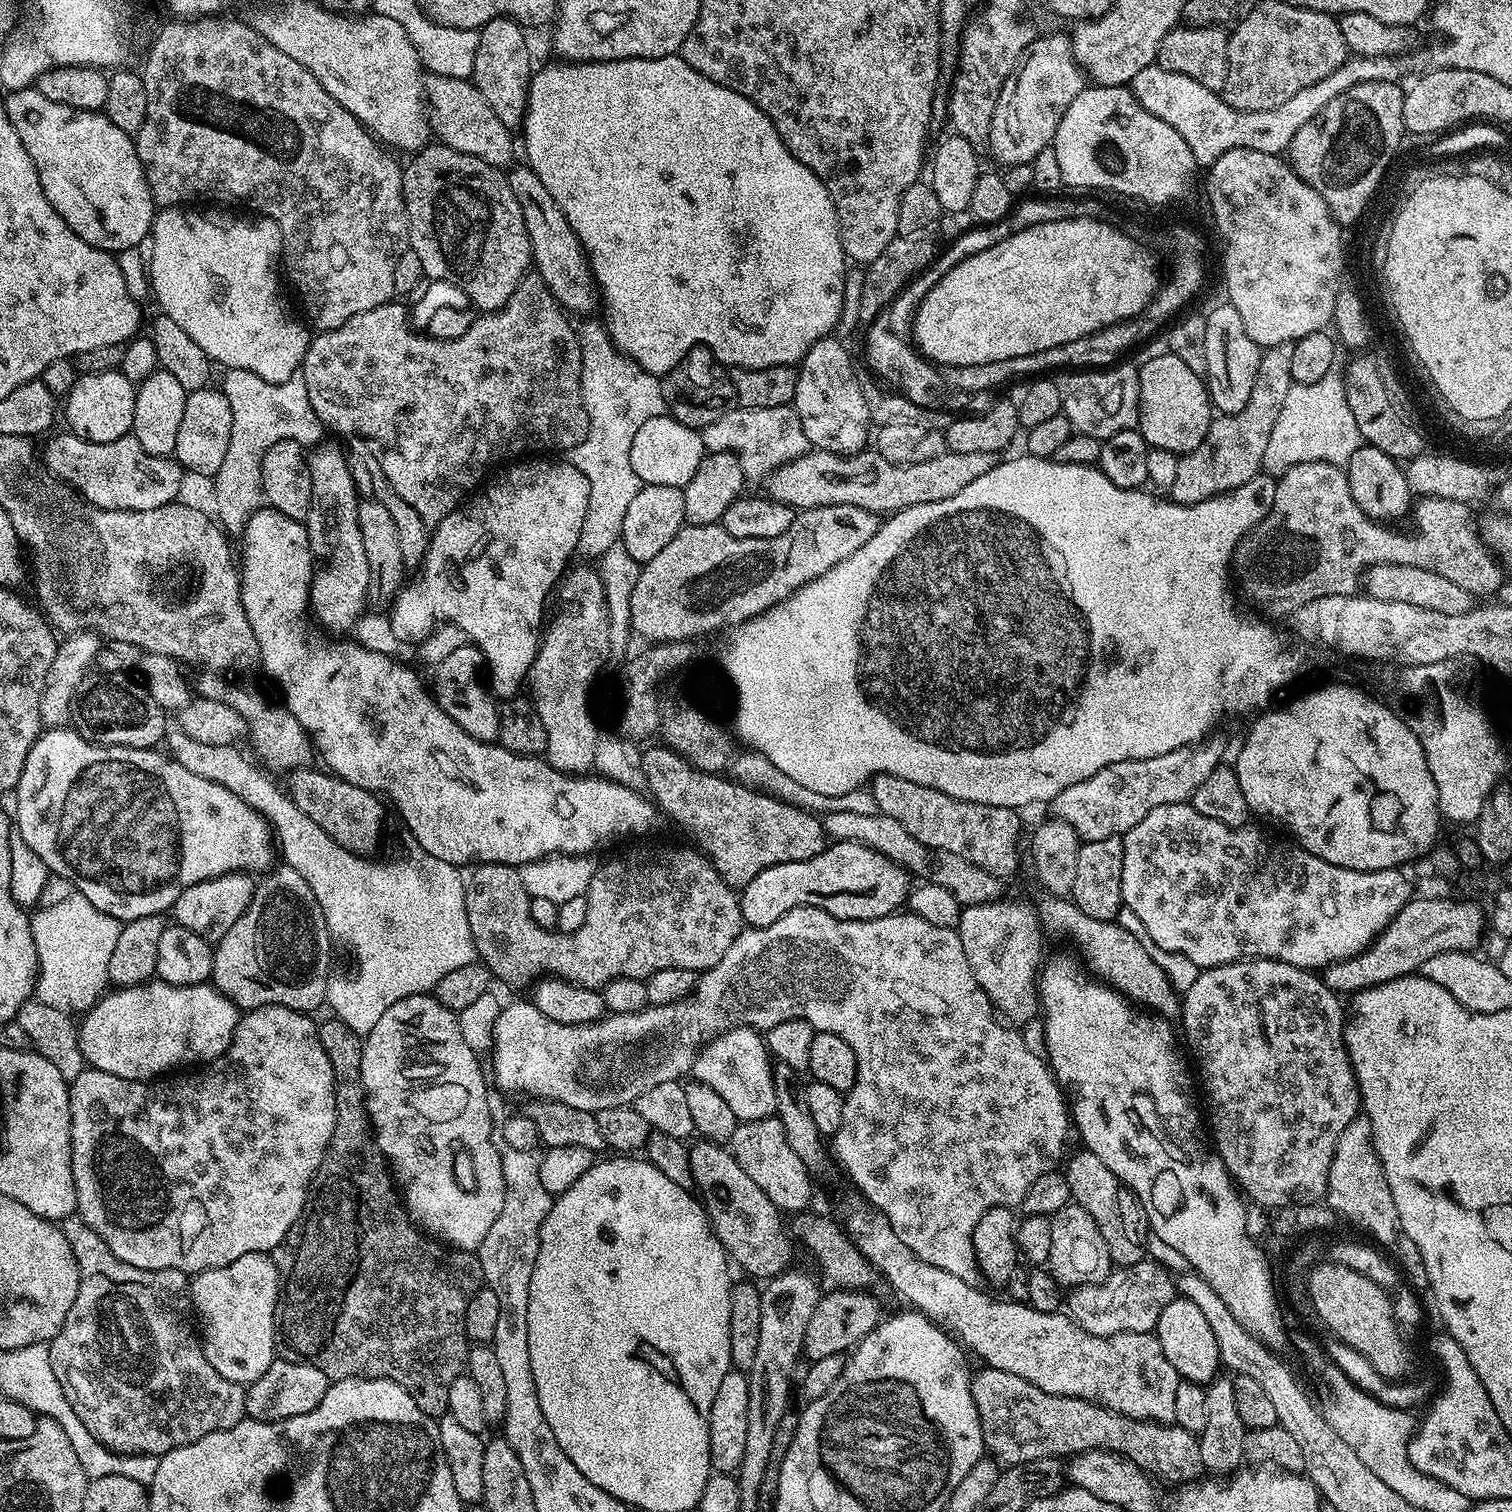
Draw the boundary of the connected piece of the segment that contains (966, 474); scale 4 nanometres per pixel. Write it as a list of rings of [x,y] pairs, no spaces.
[[[874,446],[848,456],[811,449],[801,457],[804,460],[804,504],[800,504],[797,511],[814,506],[854,505],[877,514],[891,514],[911,505],[953,497],[980,473],[980,458],[975,453],[946,451],[929,461],[910,464],[888,462],[877,454]]]

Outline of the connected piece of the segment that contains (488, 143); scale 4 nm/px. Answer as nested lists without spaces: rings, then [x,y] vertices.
[[[425,75],[424,98],[435,139],[439,143],[462,154],[482,158],[482,162],[501,170],[513,163],[513,135],[502,122],[498,122],[498,114],[494,114],[494,110],[486,106],[486,98],[482,98],[471,79],[451,80],[445,76]]]

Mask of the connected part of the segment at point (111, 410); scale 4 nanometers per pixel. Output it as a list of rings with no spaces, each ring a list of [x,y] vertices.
[[[118,370],[115,372],[103,372],[102,374],[77,375],[74,386],[68,391],[67,397],[62,404],[63,419],[64,416],[68,419],[68,424],[66,424],[67,431],[90,442],[114,442],[118,438],[129,435],[134,422],[136,390],[137,385],[132,384],[130,378],[126,378]]]

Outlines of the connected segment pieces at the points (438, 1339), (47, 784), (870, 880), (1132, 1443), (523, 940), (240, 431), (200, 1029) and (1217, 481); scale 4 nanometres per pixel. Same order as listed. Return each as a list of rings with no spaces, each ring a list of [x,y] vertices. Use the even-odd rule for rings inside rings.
[[[335,1018],[327,1019],[322,1022],[319,1021],[316,1033],[322,1042],[322,1050],[326,1050],[326,1058],[330,1058],[330,1070],[334,1074],[334,1102],[336,1103],[334,1134],[330,1134],[328,1149],[314,1174],[310,1189],[311,1195],[304,1203],[302,1214],[296,1219],[294,1226],[290,1226],[290,1230],[286,1230],[286,1238],[282,1238],[280,1245],[273,1248],[270,1253],[277,1272],[282,1272],[282,1288],[277,1288],[277,1298],[282,1298],[282,1302],[276,1302],[275,1344],[290,1344],[290,1362],[318,1366],[318,1370],[322,1370],[322,1374],[326,1374],[326,1378],[330,1382],[349,1380],[350,1378],[394,1382],[398,1386],[402,1386],[402,1390],[406,1390],[406,1394],[410,1394],[410,1398],[414,1398],[414,1402],[418,1402],[418,1410],[422,1410],[427,1416],[439,1418],[447,1413],[450,1402],[450,1386],[453,1384],[454,1378],[465,1375],[468,1366],[470,1339],[468,1340],[468,1332],[464,1329],[464,1323],[468,1320],[468,1296],[474,1295],[479,1288],[482,1288],[480,1258],[476,1252],[462,1252],[459,1248],[450,1248],[441,1244],[439,1240],[425,1234],[409,1220],[402,1203],[401,1193],[398,1191],[389,1169],[388,1161],[380,1153],[380,1148],[376,1145],[376,1137],[370,1131],[370,1119],[365,1106],[364,1087],[362,1086],[362,1050],[364,1049],[362,1038],[357,1032],[350,1030],[350,1026],[346,1026],[346,1022]],[[324,1294],[332,1296],[342,1294],[342,1296],[337,1297],[344,1298],[344,1300],[340,1304],[338,1302],[336,1304],[320,1302],[320,1298]],[[338,1306],[340,1306],[340,1318],[338,1318],[338,1324],[332,1326],[334,1318],[332,1316],[328,1318],[324,1314],[330,1312],[332,1308],[334,1308],[332,1312],[338,1312]]]
[[[72,726],[63,728],[50,728],[41,731],[32,743],[30,754],[26,754],[26,762],[22,770],[22,778],[14,789],[16,810],[14,813],[14,828],[42,858],[42,862],[48,868],[53,877],[61,876],[73,884],[79,895],[86,897],[98,910],[113,916],[115,920],[127,922],[134,918],[146,918],[147,916],[158,916],[167,913],[172,903],[182,894],[186,886],[194,886],[194,882],[209,880],[215,876],[225,874],[236,874],[241,870],[256,870],[256,816],[258,815],[249,804],[242,803],[226,786],[222,786],[213,780],[198,778],[198,774],[190,774],[186,766],[182,766],[171,755],[163,756],[156,752],[155,747],[151,748],[127,748],[117,744],[98,744],[84,736],[79,736],[72,729]]]
[[[842,840],[829,843],[822,850],[822,854],[814,854],[814,858],[806,858],[806,862],[782,862],[782,866],[770,866],[762,870],[762,874],[758,874],[758,878],[754,878],[739,893],[740,909],[744,915],[744,923],[749,928],[770,926],[770,922],[778,922],[782,914],[806,906],[826,910],[826,914],[839,920],[873,920],[893,915],[905,907],[910,891],[908,880],[910,881],[909,873],[882,853],[849,840]]]
[[[980,1366],[980,1369],[975,1369],[972,1372],[972,1397],[974,1398],[974,1406],[978,1410],[978,1418],[982,1426],[982,1438],[984,1439],[984,1447],[989,1453],[993,1452],[998,1459],[1001,1460],[1001,1465],[1007,1466],[1009,1464],[1021,1464],[1022,1462],[1034,1462],[1038,1458],[1050,1458],[1055,1456],[1057,1458],[1071,1458],[1077,1456],[1079,1452],[1089,1452],[1090,1450],[1102,1450],[1103,1452],[1113,1452],[1122,1458],[1126,1458],[1130,1462],[1134,1462],[1134,1466],[1138,1466],[1143,1472],[1148,1473],[1149,1476],[1160,1480],[1164,1484],[1172,1484],[1168,1486],[1183,1486],[1185,1484],[1193,1483],[1205,1475],[1206,1469],[1202,1462],[1202,1450],[1200,1449],[1200,1441],[1197,1433],[1192,1432],[1188,1428],[1183,1428],[1180,1422],[1173,1422],[1170,1424],[1159,1424],[1153,1420],[1139,1420],[1138,1418],[1130,1418],[1126,1414],[1118,1414],[1109,1408],[1103,1408],[1101,1404],[1095,1404],[1089,1400],[1082,1398],[1070,1398],[1069,1396],[1059,1396],[1058,1394],[1050,1394],[1046,1390],[1038,1390],[1038,1386],[1034,1386],[1030,1382],[1026,1382],[1026,1378],[1018,1378],[1018,1374],[1006,1374],[1006,1370],[998,1370],[997,1368],[989,1368],[987,1366]]]
[[[478,864],[469,872],[472,873],[467,873],[464,885],[466,922],[470,922],[470,934],[477,957],[497,981],[533,979],[538,929],[530,914],[532,897],[526,886],[522,886],[519,867]]]
[[[229,368],[223,374],[222,391],[226,402],[230,402],[234,422],[230,426],[230,447],[226,450],[226,459],[222,462],[222,470],[218,470],[216,475],[219,488],[228,502],[224,508],[216,510],[213,519],[229,537],[238,538],[243,535],[254,513],[268,507],[268,500],[260,487],[262,458],[266,458],[266,450],[270,450],[274,442],[283,440],[311,446],[323,438],[325,429],[310,406],[303,375],[292,376],[281,384],[270,384],[250,370]],[[232,514],[234,520],[222,520],[230,518]]]
[[[153,978],[129,988],[109,991],[83,1013],[81,1020],[84,1021],[79,1021],[78,1024],[80,1049],[85,1065],[106,1070],[106,1074],[118,1074],[118,1078],[151,1082],[173,1070],[203,1066],[210,1060],[217,1060],[232,1041],[241,1015],[241,1009],[237,1008],[230,998],[223,996],[217,988],[213,988],[211,983],[174,986],[159,978]]]
[[[1261,354],[1258,358],[1258,375],[1254,378],[1254,391],[1246,407],[1238,414],[1220,414],[1213,419],[1206,438],[1194,449],[1185,452],[1178,462],[1178,474],[1170,489],[1170,498],[1175,504],[1197,504],[1215,496],[1233,492],[1242,482],[1261,475],[1264,468],[1266,445],[1270,442],[1270,430],[1278,422],[1278,414],[1286,402],[1286,393],[1293,384],[1290,374],[1290,358],[1287,354]]]

